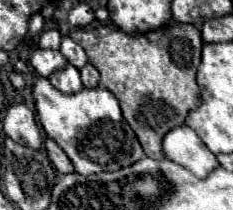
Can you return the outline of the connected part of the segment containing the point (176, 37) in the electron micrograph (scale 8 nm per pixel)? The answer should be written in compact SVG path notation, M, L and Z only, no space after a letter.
M173 22L173 42L167 36L167 30L129 36L113 26L77 28L69 36L79 42L79 46L83 46L89 56L89 64L99 70L101 86L117 96L121 112L137 134L143 152L149 158L163 160L163 136L169 130L181 126L185 122L185 116L201 102L199 86L195 82L203 48L199 28L193 24Z

